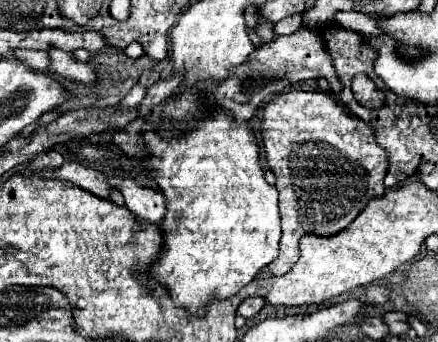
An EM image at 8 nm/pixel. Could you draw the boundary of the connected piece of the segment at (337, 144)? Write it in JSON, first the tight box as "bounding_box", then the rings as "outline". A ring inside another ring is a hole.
{"bounding_box":[263,92,387,276],"outline":[[[287,92],[273,98],[265,106],[263,118],[263,144],[267,164],[277,176],[279,190],[279,210],[281,210],[281,228],[283,236],[279,242],[279,256],[269,264],[269,270],[275,276],[281,276],[293,268],[299,258],[299,238],[303,234],[331,236],[345,230],[373,196],[385,192],[385,172],[387,172],[387,154],[377,144],[375,132],[363,120],[353,120],[343,112],[343,108],[325,92]]]}

